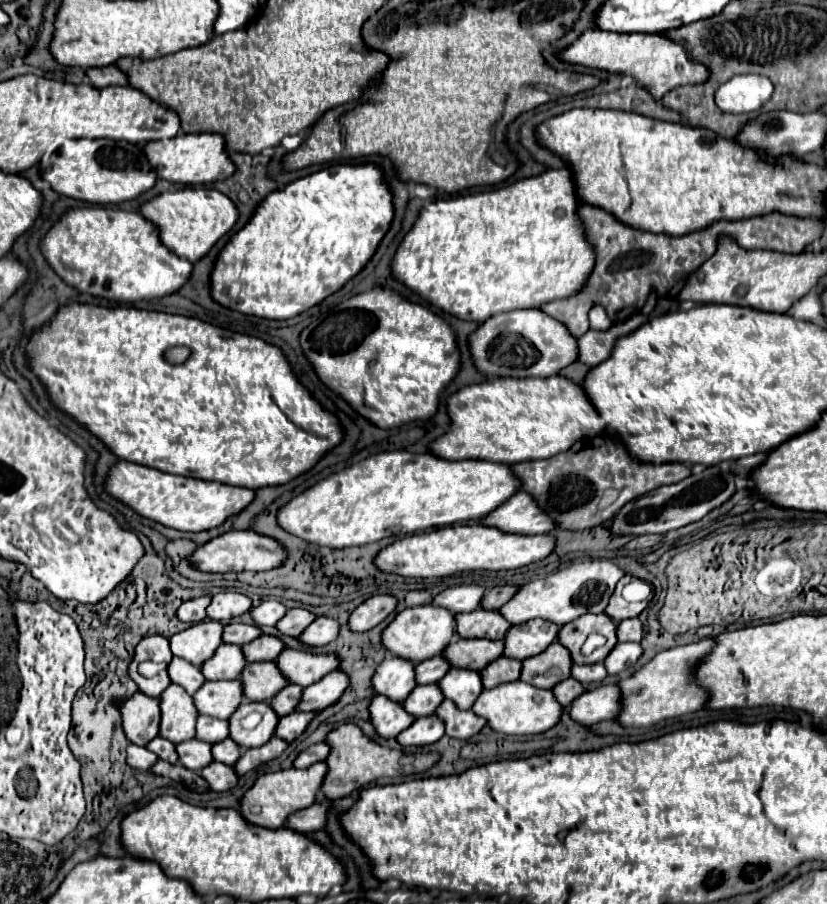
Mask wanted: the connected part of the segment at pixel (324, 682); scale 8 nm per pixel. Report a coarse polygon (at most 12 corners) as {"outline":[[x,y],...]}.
{"outline":[[336,669],[302,691],[298,711],[334,705],[350,679]]}

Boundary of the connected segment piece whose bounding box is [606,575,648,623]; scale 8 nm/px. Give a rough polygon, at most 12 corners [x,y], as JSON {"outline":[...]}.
{"outline":[[626,575],[618,585],[606,615],[616,623],[622,619],[638,617],[648,601],[628,603],[622,597],[624,585],[630,583],[630,575]]}

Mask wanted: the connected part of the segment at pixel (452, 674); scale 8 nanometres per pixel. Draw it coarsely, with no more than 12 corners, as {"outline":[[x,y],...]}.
{"outline":[[454,667],[438,681],[458,709],[484,691],[478,671]]}

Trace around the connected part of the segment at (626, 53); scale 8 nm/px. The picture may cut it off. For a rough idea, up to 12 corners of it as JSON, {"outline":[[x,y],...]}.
{"outline":[[584,33],[562,59],[632,75],[656,99],[710,69],[658,33]]}

